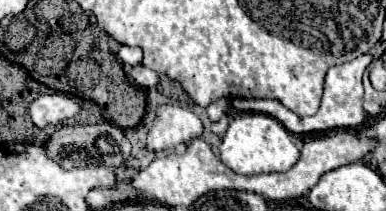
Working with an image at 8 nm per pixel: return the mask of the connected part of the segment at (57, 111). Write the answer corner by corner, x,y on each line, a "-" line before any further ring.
64,93
42,95
30,103
30,117
38,129
44,129
48,123
58,123
80,113
80,103

